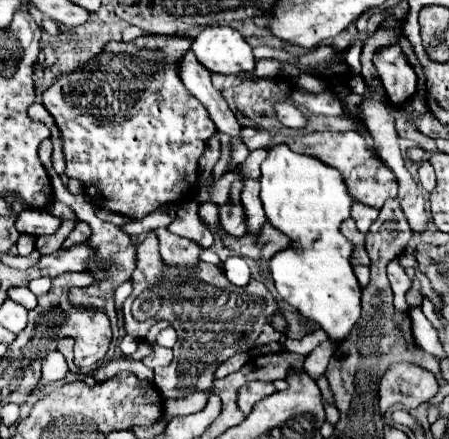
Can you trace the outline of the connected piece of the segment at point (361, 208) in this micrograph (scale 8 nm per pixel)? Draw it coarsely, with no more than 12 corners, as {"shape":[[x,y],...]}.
{"shape":[[354,201],[352,219],[358,231],[368,233],[379,210]]}

